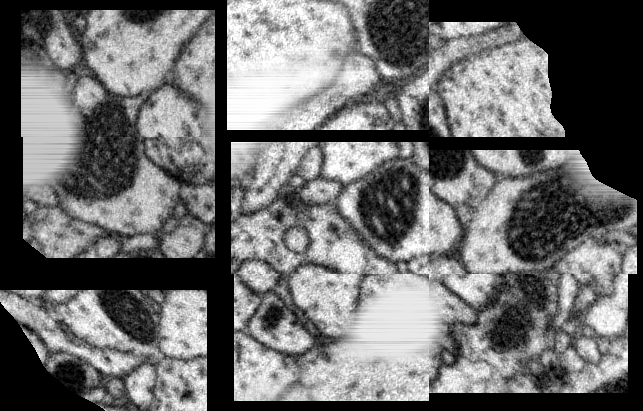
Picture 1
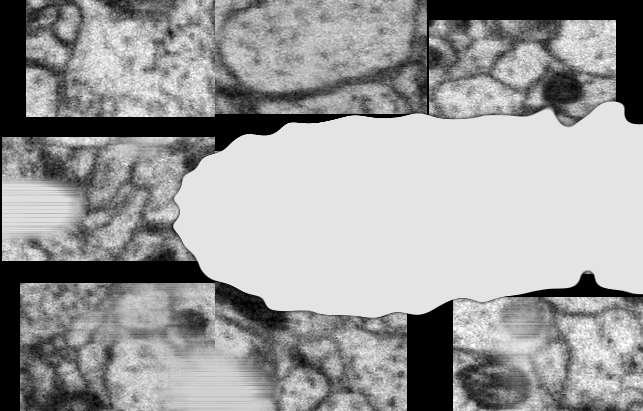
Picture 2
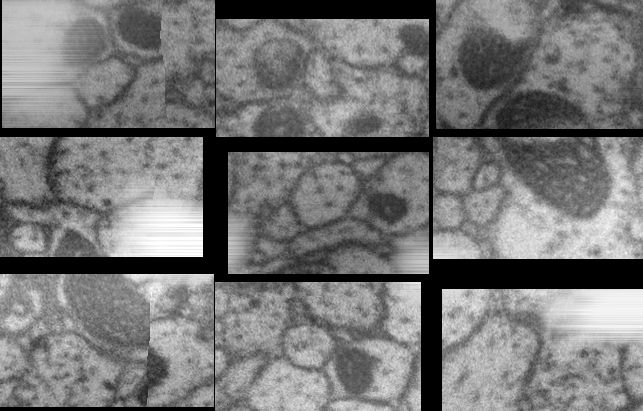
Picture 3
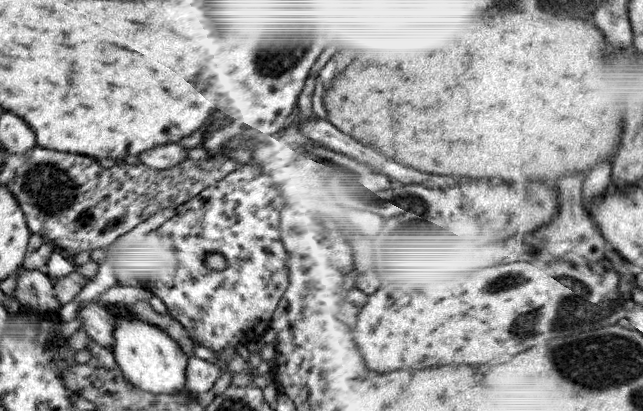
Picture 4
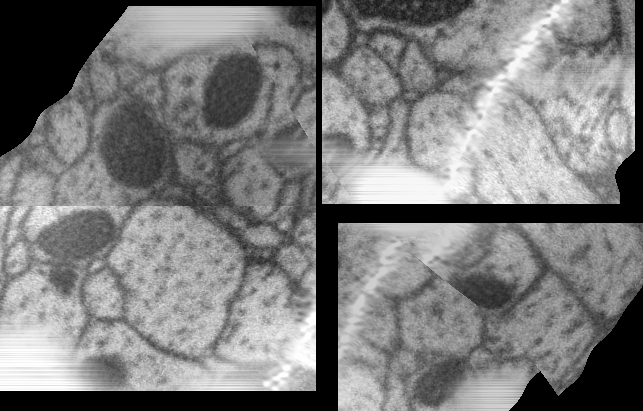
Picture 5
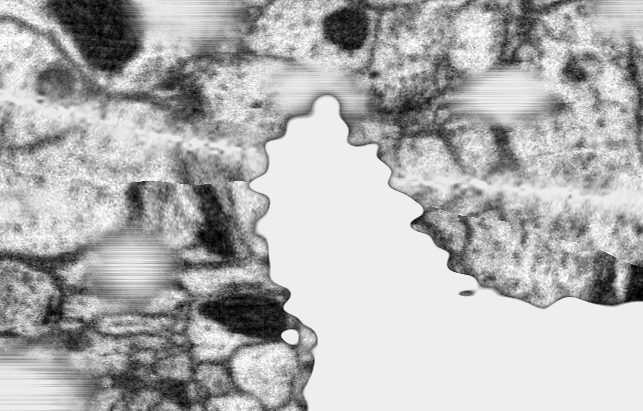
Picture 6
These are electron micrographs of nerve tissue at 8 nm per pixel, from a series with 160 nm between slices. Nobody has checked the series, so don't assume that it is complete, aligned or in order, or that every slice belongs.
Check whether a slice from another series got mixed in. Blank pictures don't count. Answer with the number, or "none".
4

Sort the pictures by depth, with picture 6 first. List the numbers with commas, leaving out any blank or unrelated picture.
6, 2, 3, 5, 1

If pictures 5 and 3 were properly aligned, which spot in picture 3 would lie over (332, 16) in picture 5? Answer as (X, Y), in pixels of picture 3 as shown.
(489, 111)

